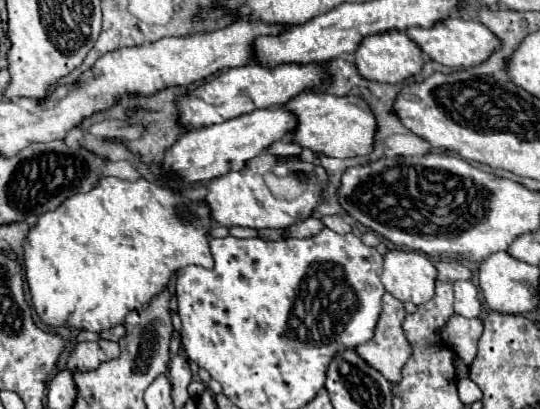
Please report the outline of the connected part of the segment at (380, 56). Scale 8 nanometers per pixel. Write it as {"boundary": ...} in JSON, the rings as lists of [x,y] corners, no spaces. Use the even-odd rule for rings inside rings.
{"boundary":[[[391,30],[383,34],[365,36],[355,52],[355,66],[365,80],[375,82],[387,82],[387,84],[399,84],[411,76],[415,76],[423,68],[423,54],[417,44],[413,44],[405,32]]]}

